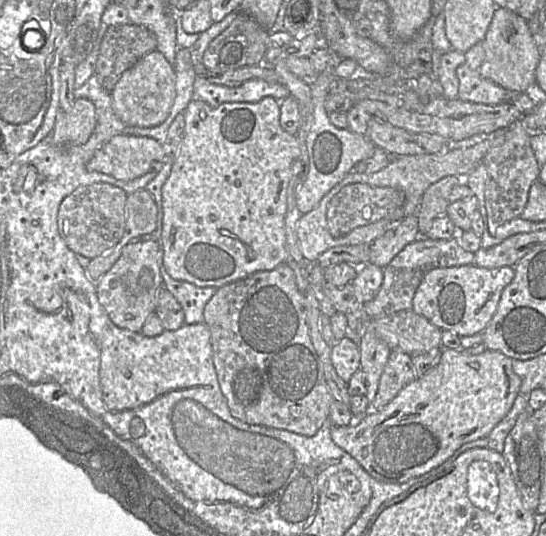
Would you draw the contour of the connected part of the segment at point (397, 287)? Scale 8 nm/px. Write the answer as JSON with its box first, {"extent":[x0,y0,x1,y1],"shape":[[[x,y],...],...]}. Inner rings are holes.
{"extent":[363,237,474,318],"shape":[[[418,237],[407,244],[391,261],[383,268],[382,285],[371,301],[363,303],[368,317],[378,318],[400,311],[411,310],[415,292],[423,277],[435,268],[470,265],[473,263],[474,253],[463,249],[456,238],[432,240],[426,237]]]}

